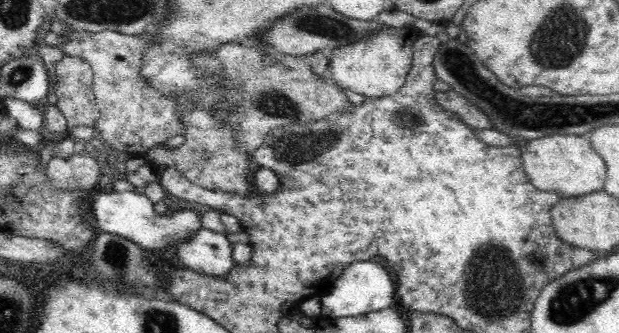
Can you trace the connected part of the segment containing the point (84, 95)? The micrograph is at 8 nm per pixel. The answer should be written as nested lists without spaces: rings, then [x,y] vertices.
[[[65,54],[55,64],[53,84],[56,105],[67,120],[67,128],[94,128],[100,118],[100,111],[95,103],[93,70],[88,61]]]

